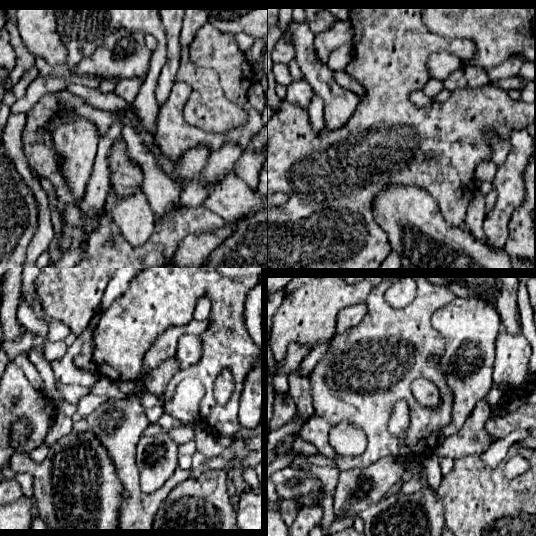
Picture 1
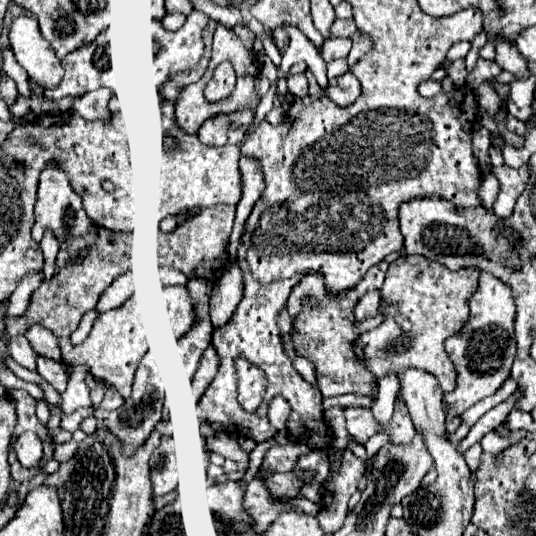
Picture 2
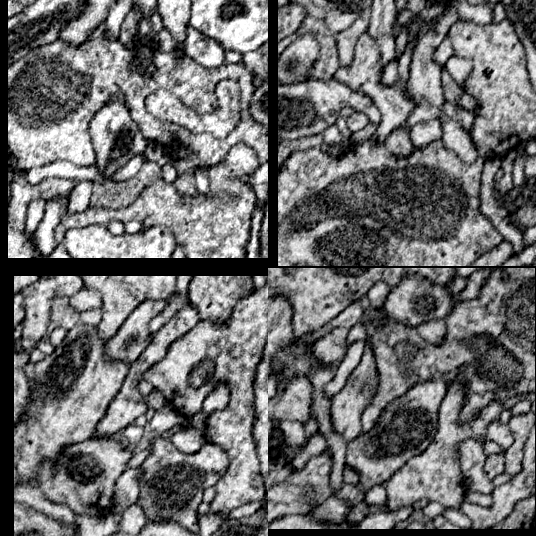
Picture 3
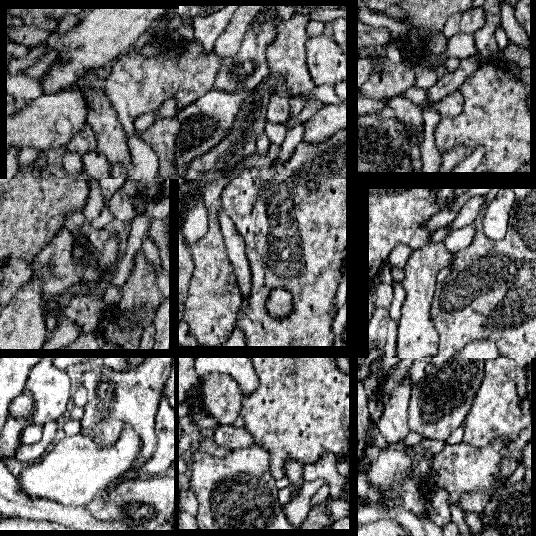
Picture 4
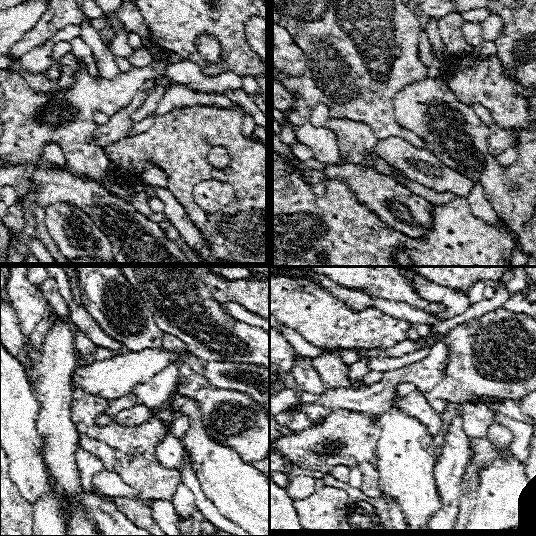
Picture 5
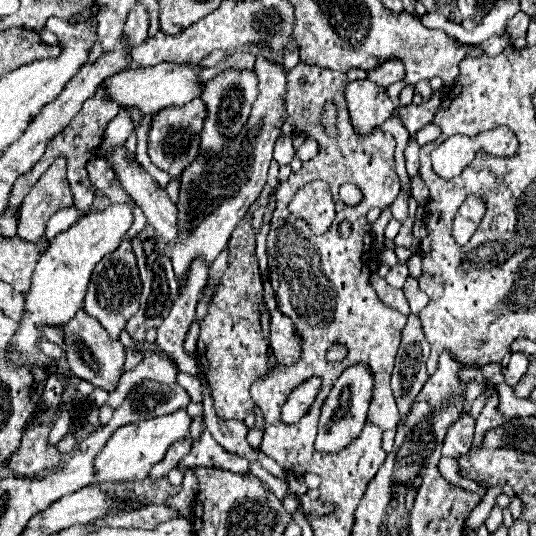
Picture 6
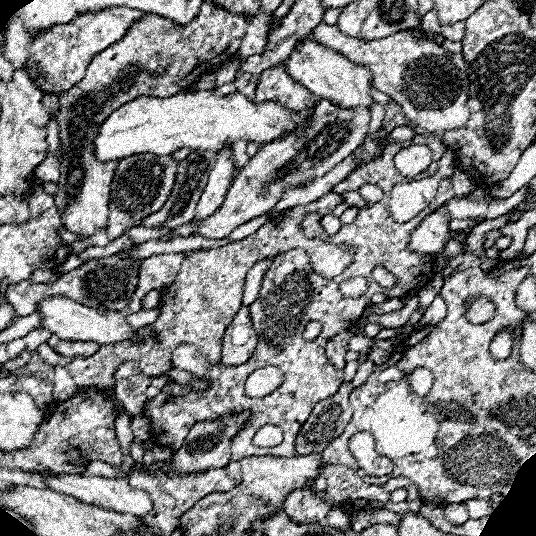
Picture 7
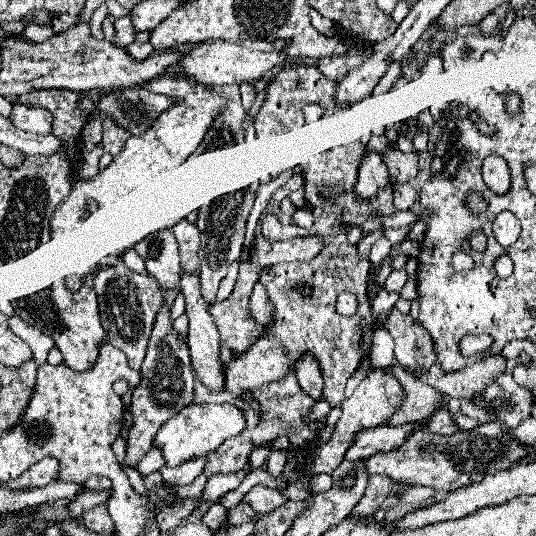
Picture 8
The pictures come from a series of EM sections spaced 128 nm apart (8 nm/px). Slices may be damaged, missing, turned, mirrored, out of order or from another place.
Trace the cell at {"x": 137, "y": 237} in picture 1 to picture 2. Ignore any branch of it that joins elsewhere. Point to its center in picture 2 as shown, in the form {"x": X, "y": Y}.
{"x": 173, "y": 182}

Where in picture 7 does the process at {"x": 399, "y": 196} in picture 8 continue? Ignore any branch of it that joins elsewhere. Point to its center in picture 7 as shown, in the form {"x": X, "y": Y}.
{"x": 389, "y": 306}

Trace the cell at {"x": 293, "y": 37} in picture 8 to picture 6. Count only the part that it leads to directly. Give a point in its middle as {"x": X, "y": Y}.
{"x": 269, "y": 21}

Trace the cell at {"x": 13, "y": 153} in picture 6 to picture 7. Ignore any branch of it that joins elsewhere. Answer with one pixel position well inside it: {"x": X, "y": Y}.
{"x": 59, "y": 58}

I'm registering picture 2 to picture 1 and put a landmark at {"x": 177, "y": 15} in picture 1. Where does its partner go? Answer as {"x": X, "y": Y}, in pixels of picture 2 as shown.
{"x": 196, "y": 5}

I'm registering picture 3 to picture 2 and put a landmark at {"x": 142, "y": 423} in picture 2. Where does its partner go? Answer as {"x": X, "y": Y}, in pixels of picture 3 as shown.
{"x": 112, "y": 365}

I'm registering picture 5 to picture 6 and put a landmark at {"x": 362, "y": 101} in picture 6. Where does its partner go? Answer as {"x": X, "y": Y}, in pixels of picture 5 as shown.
{"x": 133, "y": 122}

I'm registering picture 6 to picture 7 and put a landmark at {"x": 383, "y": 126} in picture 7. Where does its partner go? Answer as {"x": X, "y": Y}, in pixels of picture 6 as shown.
{"x": 260, "y": 85}

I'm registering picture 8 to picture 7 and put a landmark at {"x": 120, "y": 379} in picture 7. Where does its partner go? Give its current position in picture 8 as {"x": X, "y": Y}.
{"x": 239, "y": 468}

